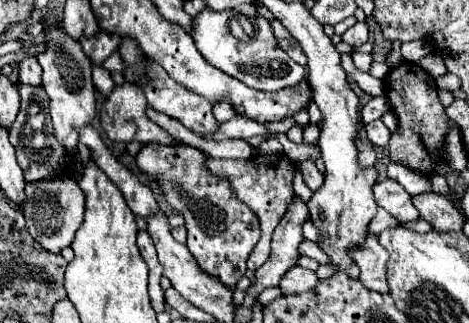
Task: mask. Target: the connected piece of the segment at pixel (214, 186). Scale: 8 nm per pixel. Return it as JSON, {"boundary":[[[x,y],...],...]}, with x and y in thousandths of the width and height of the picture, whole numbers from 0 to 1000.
{"boundary":[[[307,449],[290,486],[299,529],[307,529],[350,591],[362,641],[392,666],[401,715],[397,759],[418,796],[426,839],[499,901],[503,876],[525,845],[525,802],[554,740],[554,697],[546,666],[503,622],[486,560],[452,548],[443,523],[435,523],[435,498],[439,480],[405,449]]]}

